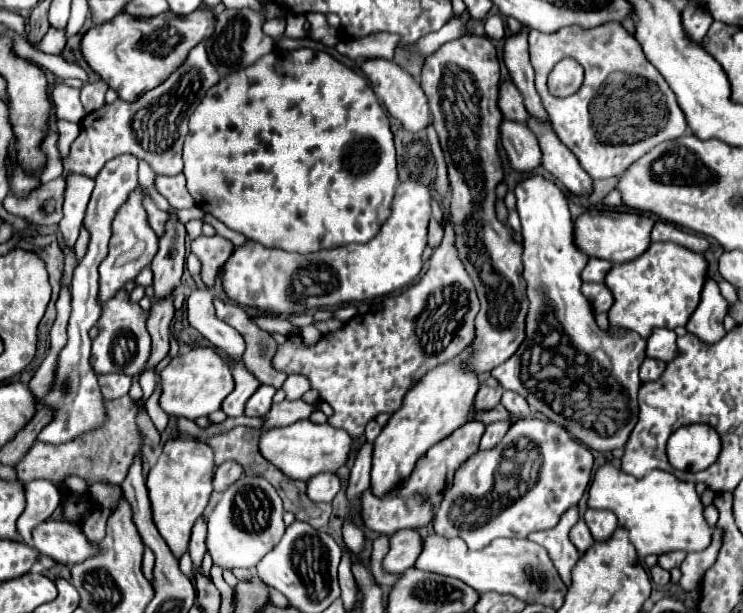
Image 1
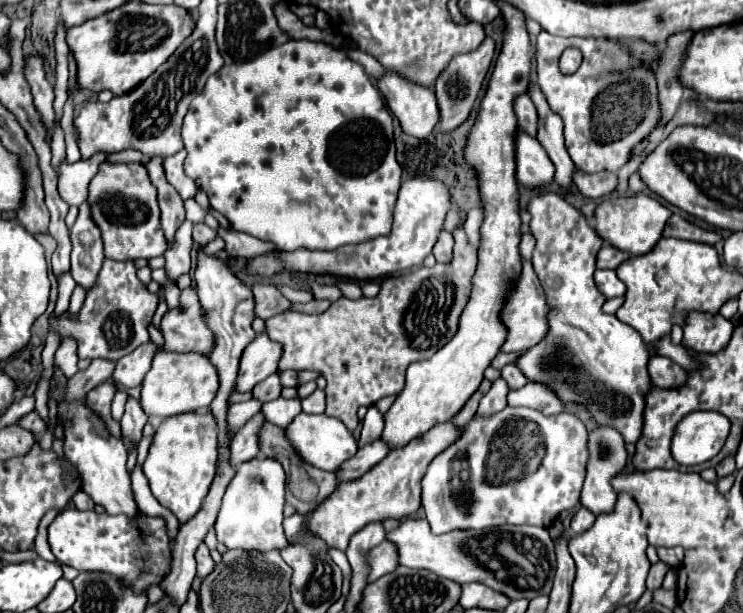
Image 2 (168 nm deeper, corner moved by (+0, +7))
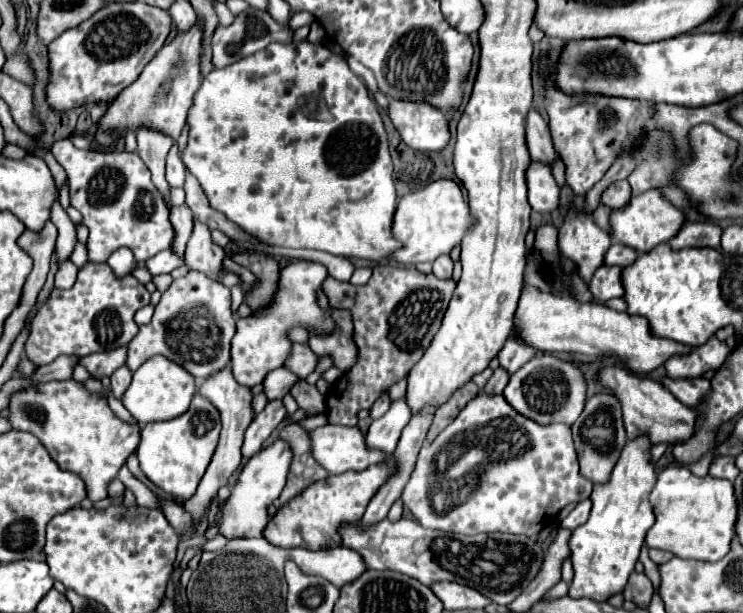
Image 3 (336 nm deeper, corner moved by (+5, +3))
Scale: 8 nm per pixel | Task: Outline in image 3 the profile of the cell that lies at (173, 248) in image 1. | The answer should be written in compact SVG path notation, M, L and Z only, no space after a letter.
M141 128L141 132L137 134L137 154L151 170L153 184L163 194L163 200L169 210L173 206L169 200L169 184L165 180L165 158L171 146L173 146L173 140L169 136L161 136L159 132L151 132L149 128Z

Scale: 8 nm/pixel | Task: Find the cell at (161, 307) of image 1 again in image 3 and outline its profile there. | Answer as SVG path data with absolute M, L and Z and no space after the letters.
M187 206L173 208L169 220L171 220L173 232L175 232L171 250L173 250L177 256L183 256L185 246L187 246L187 240L191 238L191 232L193 232L193 216L191 216L191 210L189 210Z

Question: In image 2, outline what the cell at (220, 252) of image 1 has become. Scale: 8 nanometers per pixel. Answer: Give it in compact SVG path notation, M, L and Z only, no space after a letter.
M194 224L194 240L198 244L208 244L210 240L214 240L216 232L212 232L212 228L204 226L204 224Z

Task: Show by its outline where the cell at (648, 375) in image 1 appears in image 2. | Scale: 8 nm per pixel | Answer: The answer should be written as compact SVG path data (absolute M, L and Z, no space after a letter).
M652 356L648 362L648 372L652 384L658 388L680 388L688 380L688 372L666 356Z

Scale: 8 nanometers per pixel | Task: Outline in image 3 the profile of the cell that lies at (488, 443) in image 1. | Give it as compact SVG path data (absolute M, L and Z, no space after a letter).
M497 368L497 370L493 372L493 376L489 378L489 382L485 384L483 392L485 392L487 396L497 396L497 394L503 394L503 388L507 386L507 382L509 382L507 372L503 372L503 368Z

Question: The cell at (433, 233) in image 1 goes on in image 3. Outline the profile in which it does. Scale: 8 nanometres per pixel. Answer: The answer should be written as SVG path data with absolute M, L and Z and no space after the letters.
M443 254L443 256L439 256L439 258L433 262L433 274L435 274L435 276L447 278L447 276L451 276L451 272L453 272L453 260L451 260L449 254Z

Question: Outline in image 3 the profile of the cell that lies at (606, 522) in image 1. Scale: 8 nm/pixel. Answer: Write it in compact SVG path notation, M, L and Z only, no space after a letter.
M601 392L587 400L585 410L573 424L573 440L579 456L581 476L591 480L593 484L607 484L607 480L611 478L611 468L615 468L623 452L623 446L627 442L623 420L621 420L621 408L615 396L611 396L609 392Z

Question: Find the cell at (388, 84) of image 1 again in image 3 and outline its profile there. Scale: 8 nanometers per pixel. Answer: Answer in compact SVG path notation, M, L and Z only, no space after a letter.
M391 100L387 114L401 134L401 140L413 150L433 152L445 148L449 142L445 114L427 102Z

